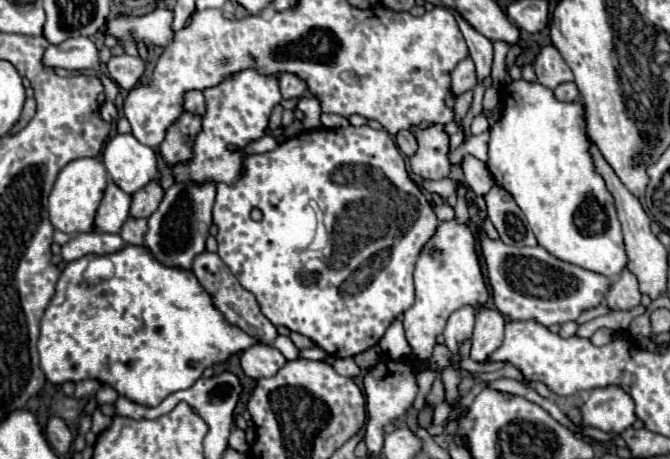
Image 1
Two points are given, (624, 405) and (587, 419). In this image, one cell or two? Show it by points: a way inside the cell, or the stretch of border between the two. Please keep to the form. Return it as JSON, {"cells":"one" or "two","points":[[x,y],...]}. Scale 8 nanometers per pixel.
{"cells":"one","points":[[604,414]]}

